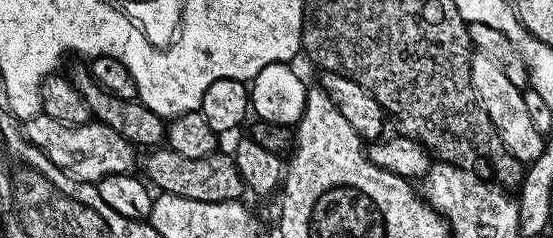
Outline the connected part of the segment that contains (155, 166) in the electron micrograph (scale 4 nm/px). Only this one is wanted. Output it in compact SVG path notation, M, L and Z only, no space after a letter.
M157 148L146 154L149 155L145 158L144 177L154 187L157 185L156 189L162 194L174 194L187 200L204 202L236 202L246 193L245 181L239 176L239 168L232 153L218 152L211 156L203 156L199 160L179 156L179 152L168 148Z

